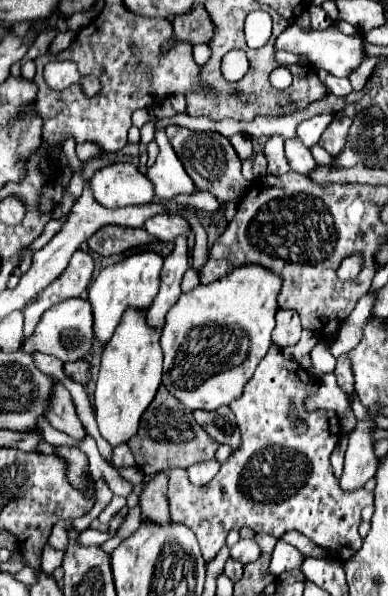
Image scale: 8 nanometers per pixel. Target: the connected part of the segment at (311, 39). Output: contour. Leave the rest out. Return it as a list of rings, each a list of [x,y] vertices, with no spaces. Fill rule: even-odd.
[[[290,24],[276,38],[274,46],[276,46],[276,50],[286,50],[286,52],[292,52],[292,54],[306,54],[314,68],[324,68],[334,76],[348,78],[350,72],[354,68],[358,68],[364,62],[364,58],[368,58],[366,52],[364,52],[364,42],[366,42],[364,36],[346,36],[332,26],[328,30],[308,30],[308,32],[304,32],[300,26]]]

